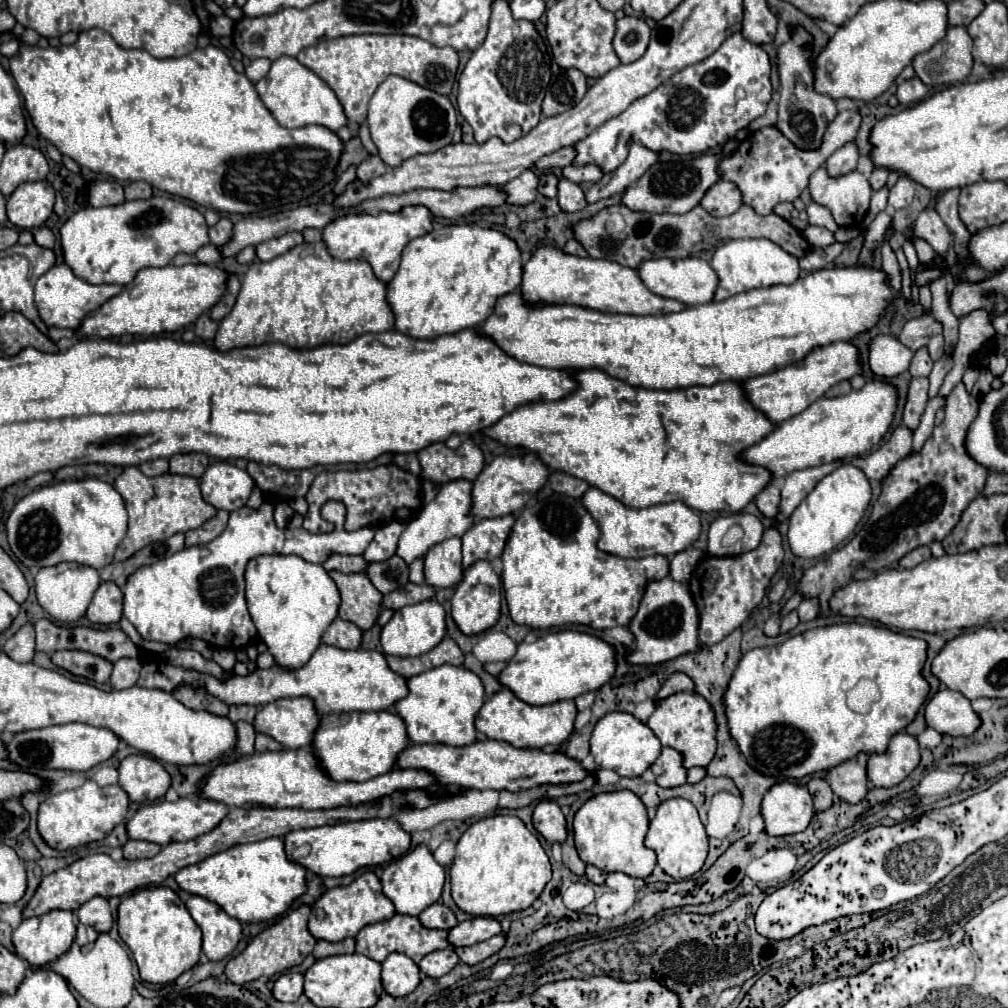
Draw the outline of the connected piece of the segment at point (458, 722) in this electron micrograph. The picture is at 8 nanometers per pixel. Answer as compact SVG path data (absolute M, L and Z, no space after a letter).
M444 664L408 678L410 694L396 704L396 712L402 716L412 744L448 744L468 746L476 742L476 714L484 704L482 680L464 666Z

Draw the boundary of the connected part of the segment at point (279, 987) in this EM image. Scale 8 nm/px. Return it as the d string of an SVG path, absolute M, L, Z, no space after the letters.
M300 972L282 974L272 988L272 994L280 1002L296 1002L304 992L304 976Z

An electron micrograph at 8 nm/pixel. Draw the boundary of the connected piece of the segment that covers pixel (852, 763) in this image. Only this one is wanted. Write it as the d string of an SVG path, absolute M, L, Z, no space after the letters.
M858 754L856 758L834 766L832 770L828 770L826 780L840 800L848 804L862 802L868 792L866 754Z

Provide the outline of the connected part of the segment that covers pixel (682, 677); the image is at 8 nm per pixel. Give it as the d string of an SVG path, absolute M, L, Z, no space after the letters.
M674 672L662 686L662 690L658 692L656 698L666 698L670 694L676 694L676 692L684 692L684 690L694 690L694 682L690 676L686 676L684 672Z

